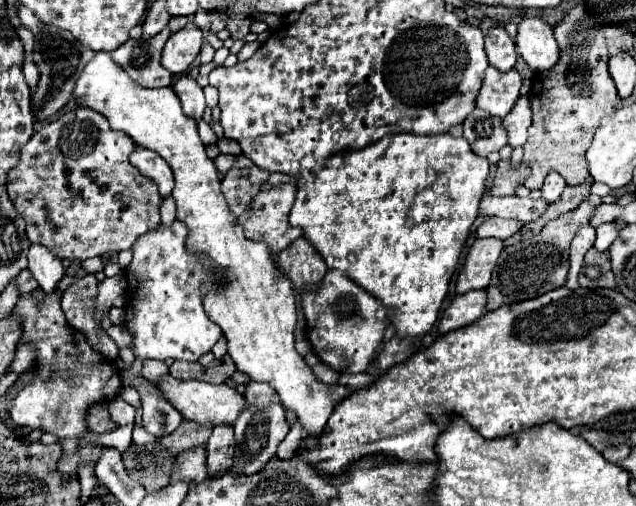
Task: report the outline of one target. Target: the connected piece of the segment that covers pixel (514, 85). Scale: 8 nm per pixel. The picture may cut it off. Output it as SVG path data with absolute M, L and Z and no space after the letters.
M488 67L476 105L484 111L490 111L490 115L504 119L512 111L514 103L520 99L520 87L522 77L516 69L500 73L494 67Z

